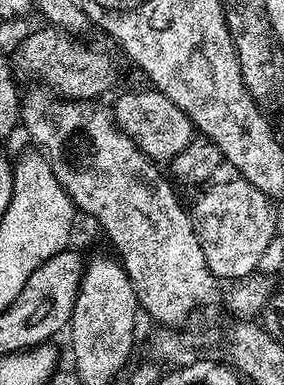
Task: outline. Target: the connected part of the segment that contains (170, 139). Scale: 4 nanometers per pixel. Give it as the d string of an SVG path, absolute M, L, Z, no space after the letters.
M156 89L148 90L129 91L126 95L119 96L117 104L112 104L111 110L121 132L131 137L146 157L154 161L172 161L195 138L193 122L187 113L183 113L183 109L179 109L179 105L175 105L175 101L171 101L171 97Z

